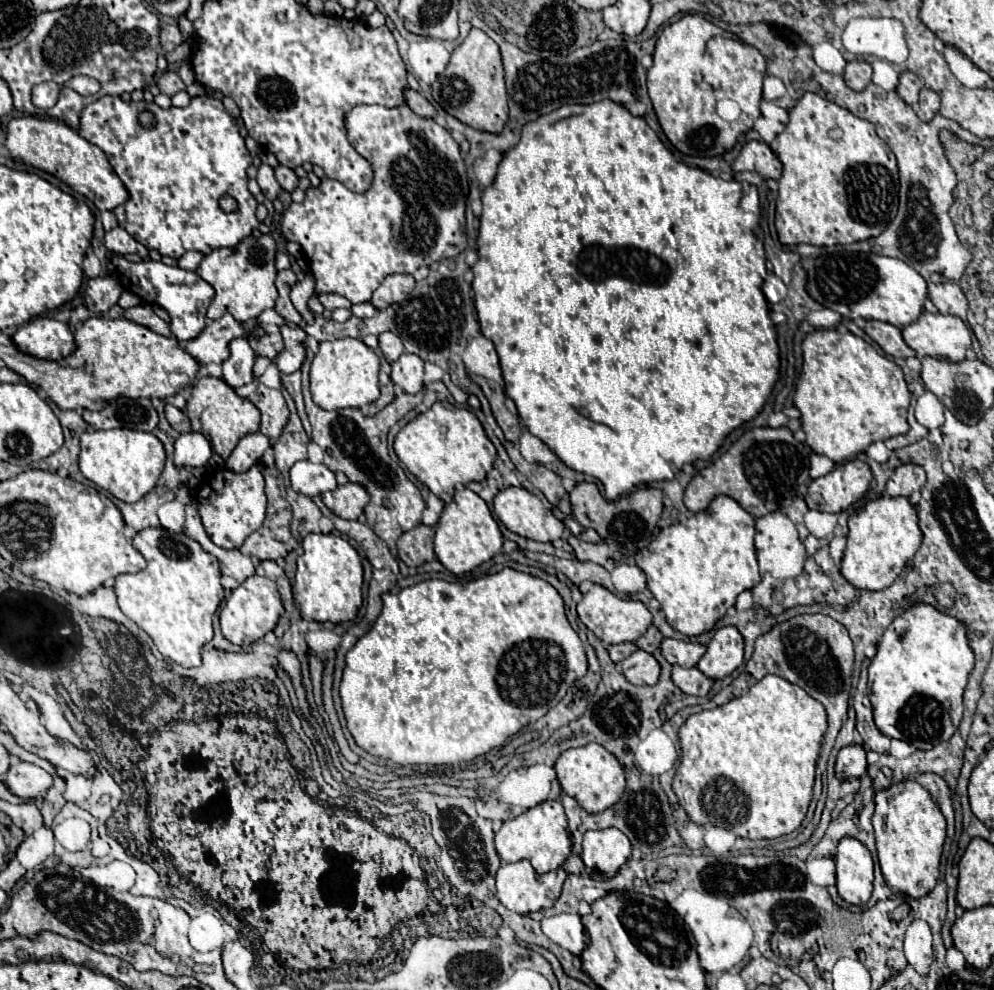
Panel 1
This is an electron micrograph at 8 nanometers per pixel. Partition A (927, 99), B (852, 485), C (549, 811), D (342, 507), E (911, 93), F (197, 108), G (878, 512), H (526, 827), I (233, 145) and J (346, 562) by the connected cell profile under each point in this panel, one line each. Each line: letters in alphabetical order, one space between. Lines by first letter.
A
B
C H
D
E
F I
G
J

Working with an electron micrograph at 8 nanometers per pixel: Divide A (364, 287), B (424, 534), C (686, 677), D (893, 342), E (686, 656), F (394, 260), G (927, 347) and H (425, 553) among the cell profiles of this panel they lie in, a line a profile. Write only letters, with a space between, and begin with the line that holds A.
A F
B H
C
D
E
G

